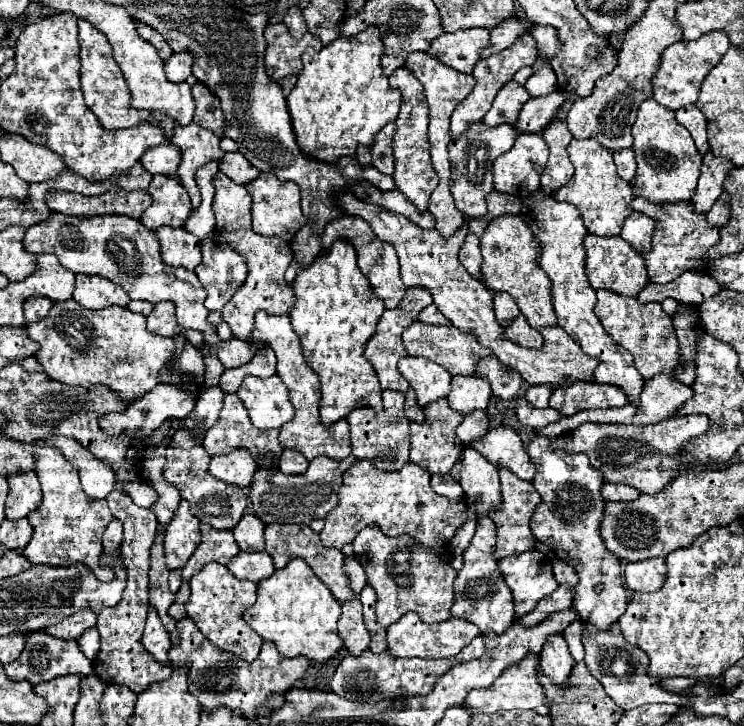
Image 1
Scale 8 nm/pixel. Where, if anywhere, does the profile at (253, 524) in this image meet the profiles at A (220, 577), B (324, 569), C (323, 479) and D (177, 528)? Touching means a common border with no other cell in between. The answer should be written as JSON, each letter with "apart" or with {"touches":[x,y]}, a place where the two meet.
{"A":"apart","B":{"touches":[263,537]},"C":{"touches":[259,519]},"D":"apart"}

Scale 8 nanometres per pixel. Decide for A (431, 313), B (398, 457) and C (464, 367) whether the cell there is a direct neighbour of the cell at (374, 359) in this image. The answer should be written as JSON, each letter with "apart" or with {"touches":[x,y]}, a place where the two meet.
{"A":{"touches":[423,309]},"B":{"touches":[393,390]},"C":{"touches":[402,333]}}

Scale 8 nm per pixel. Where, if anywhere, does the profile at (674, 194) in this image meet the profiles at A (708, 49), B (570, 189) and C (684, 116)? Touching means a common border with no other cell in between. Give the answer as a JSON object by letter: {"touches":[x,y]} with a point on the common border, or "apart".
{"A":{"touches":[662,105]},"B":{"touches":[632,190]},"C":{"touches":[689,132]}}

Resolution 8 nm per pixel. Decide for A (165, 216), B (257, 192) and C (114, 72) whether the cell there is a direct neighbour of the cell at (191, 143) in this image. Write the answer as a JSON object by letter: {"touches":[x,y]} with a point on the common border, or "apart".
{"A":{"touches":[186,191]},"B":"apart","C":{"touches":[172,133]}}

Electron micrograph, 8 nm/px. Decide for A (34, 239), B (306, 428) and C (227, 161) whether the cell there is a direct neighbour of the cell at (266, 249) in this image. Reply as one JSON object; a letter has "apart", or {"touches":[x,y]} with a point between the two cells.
{"A":{"touches":[239,337]},"B":{"touches":[266,313]},"C":{"touches":[229,178]}}

